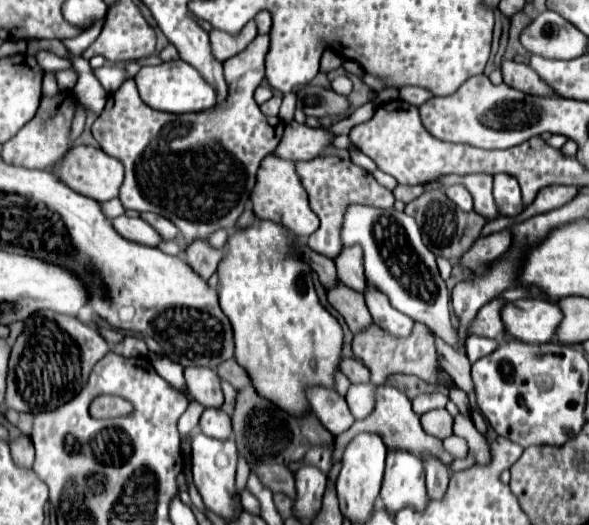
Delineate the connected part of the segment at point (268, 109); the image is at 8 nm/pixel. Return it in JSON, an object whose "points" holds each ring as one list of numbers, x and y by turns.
{"points":[[274,95,270,101,266,101,266,103,262,103,262,105,260,105,260,111,262,111,266,117,274,117,274,115,278,115,280,103,282,103,282,97]]}

